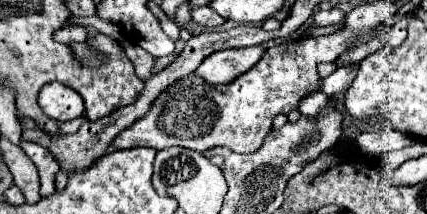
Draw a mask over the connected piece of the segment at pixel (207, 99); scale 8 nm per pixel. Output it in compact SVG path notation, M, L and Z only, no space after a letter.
M343 28L331 36L297 38L271 46L263 58L245 74L225 86L207 84L199 76L191 74L177 80L165 92L161 92L149 112L115 136L113 148L153 148L163 150L169 146L183 146L189 150L205 152L215 146L227 146L233 152L255 152L269 132L277 114L289 114L297 110L301 98L317 90L319 62L333 62L347 48L349 28Z

